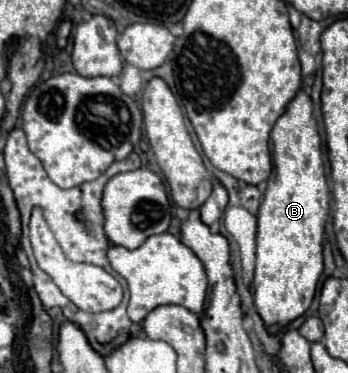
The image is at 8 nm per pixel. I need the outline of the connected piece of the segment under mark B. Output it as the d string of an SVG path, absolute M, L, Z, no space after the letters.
M298 90L284 114L270 132L274 172L258 208L254 304L266 328L276 334L284 324L302 316L316 294L318 278L324 268L322 238L328 220L330 192L324 176L322 142L312 114L312 98Z

